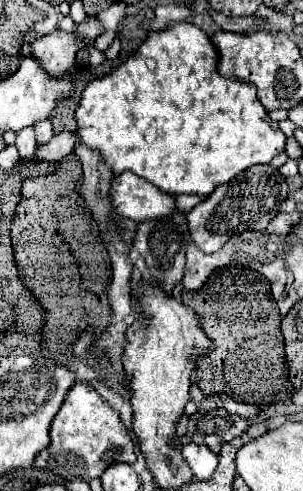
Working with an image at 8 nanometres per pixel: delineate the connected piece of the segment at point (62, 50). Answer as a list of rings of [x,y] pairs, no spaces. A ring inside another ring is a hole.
[[[87,18],[81,24],[75,24],[73,32],[55,30],[41,38],[35,38],[31,44],[31,56],[41,60],[41,66],[51,76],[61,76],[75,64],[75,54],[81,48],[93,46],[95,38],[101,36],[105,28],[95,18]]]

